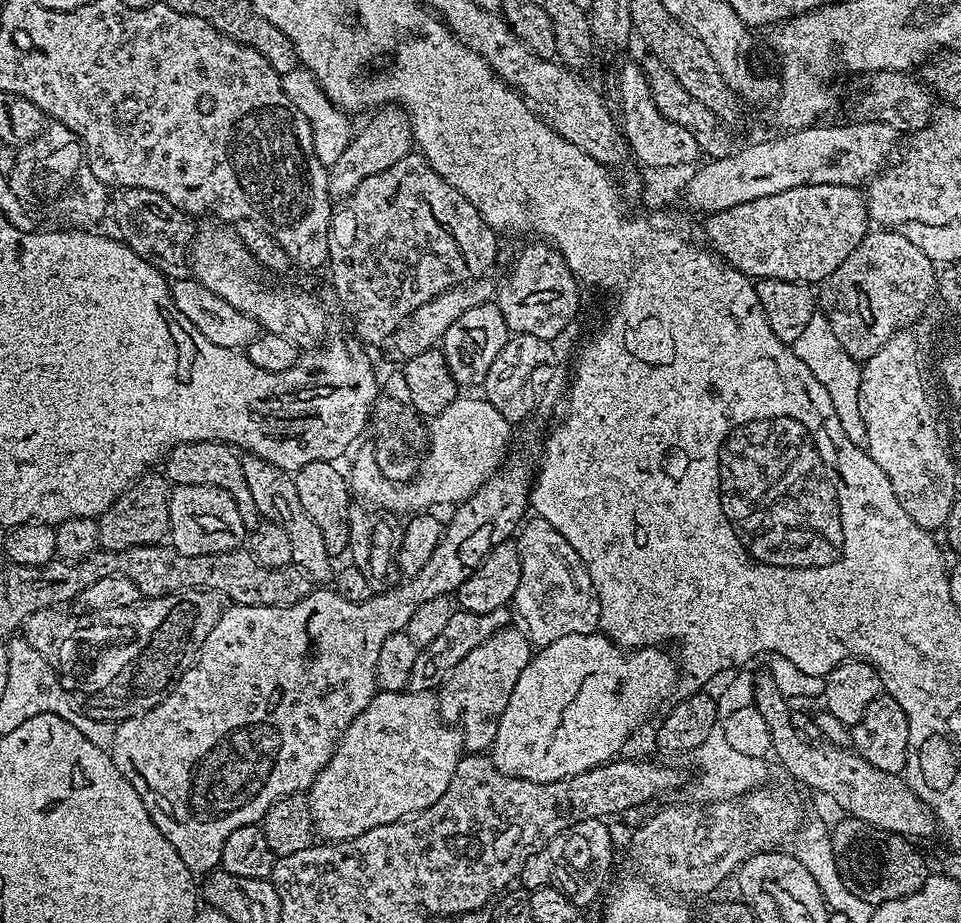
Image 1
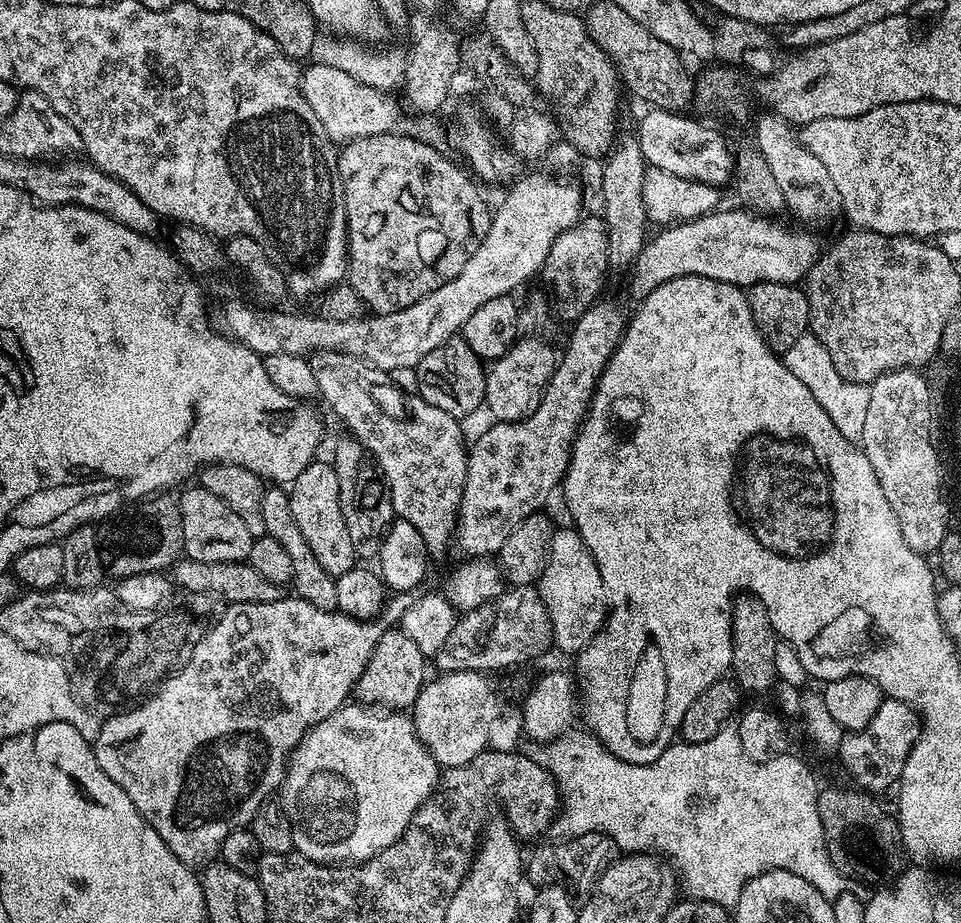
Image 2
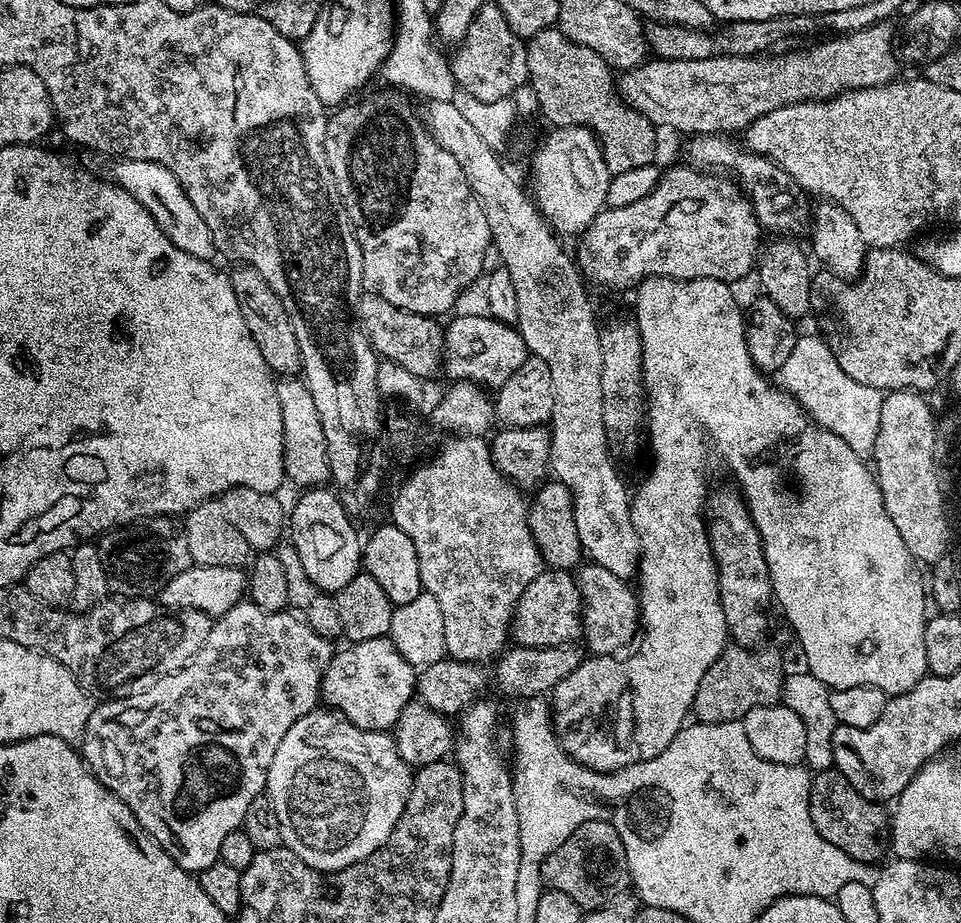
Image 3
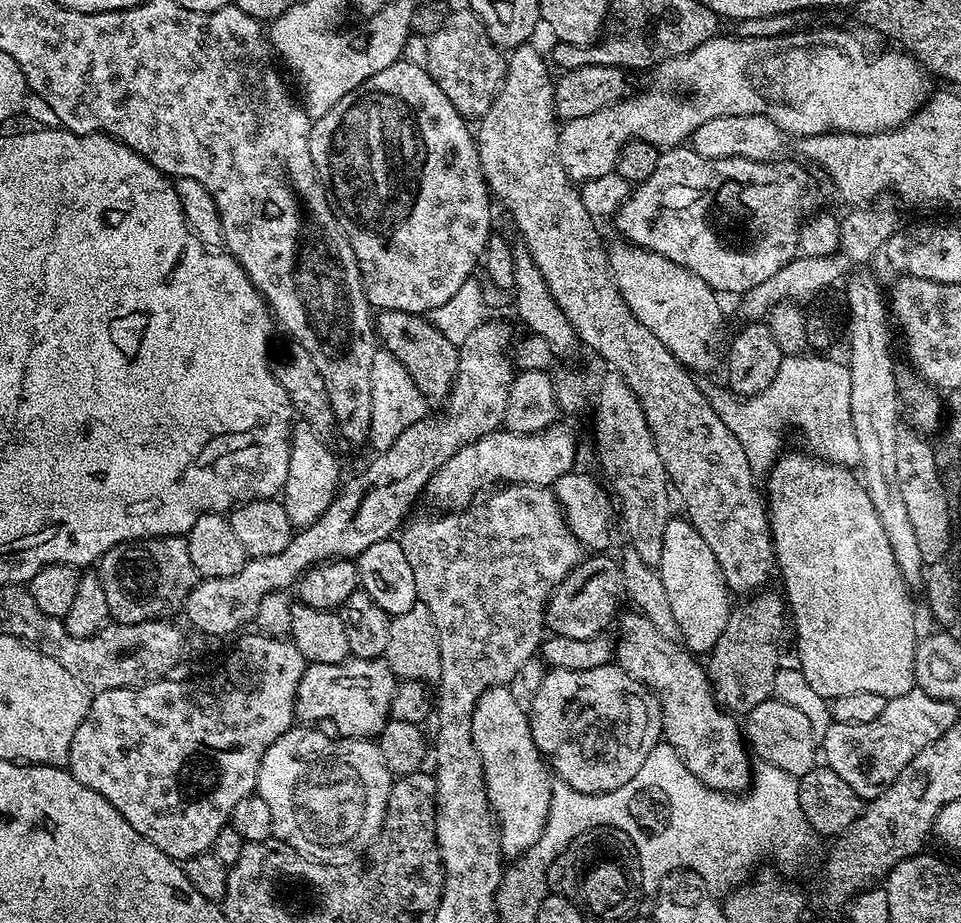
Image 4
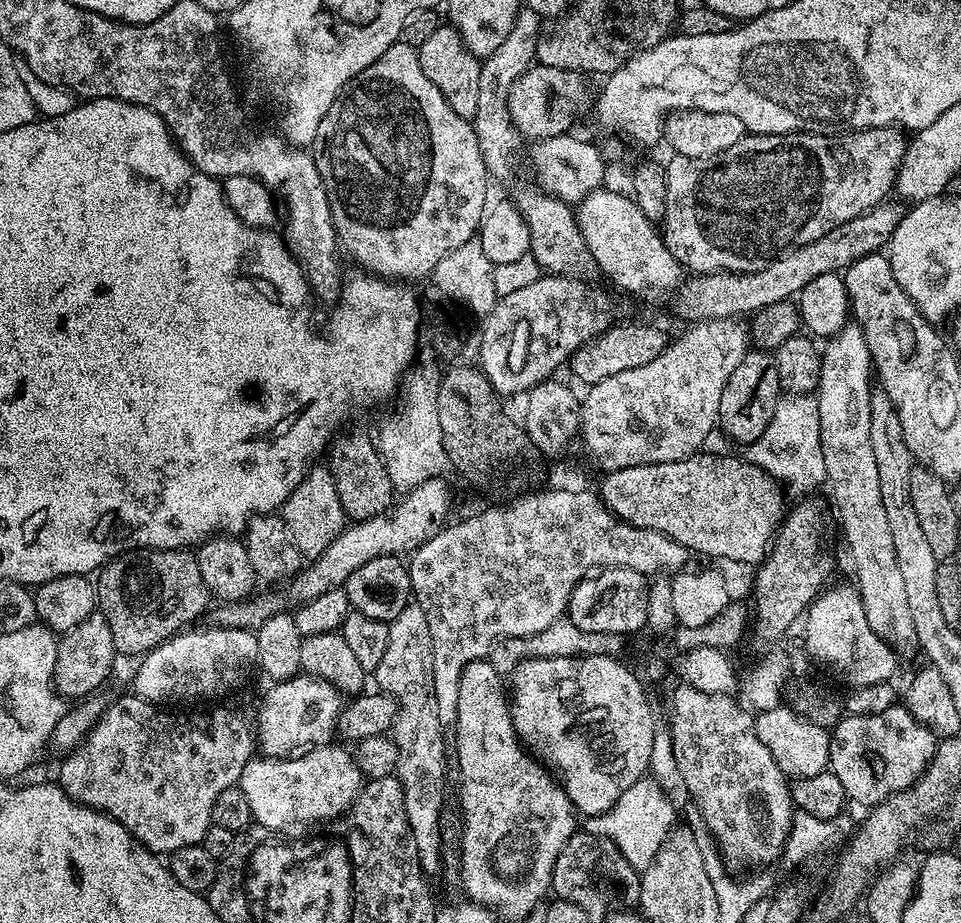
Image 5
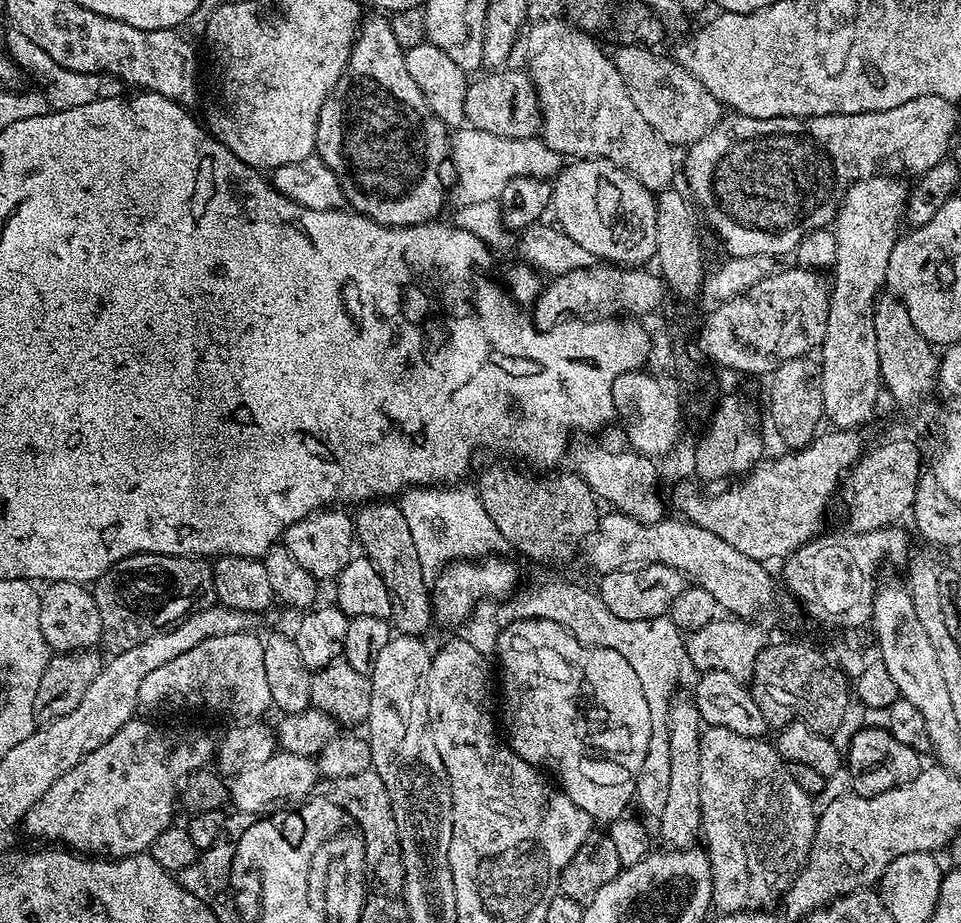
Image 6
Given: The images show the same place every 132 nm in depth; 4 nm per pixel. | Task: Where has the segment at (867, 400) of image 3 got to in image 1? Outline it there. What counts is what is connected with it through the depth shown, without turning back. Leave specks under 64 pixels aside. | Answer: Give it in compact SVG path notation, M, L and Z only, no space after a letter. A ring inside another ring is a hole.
M822 314L812 316L808 325L802 329L802 334L794 338L790 347L794 354L798 354L798 358L802 358L810 374L814 374L814 378L818 378L822 386L826 386L826 394L830 394L830 402L834 402L838 422L842 422L842 430L846 430L846 438L850 438L850 442L855 444L867 445L866 422L862 418L862 406L858 406L861 365L854 358L850 358L846 350L842 350L842 342L838 342L828 319Z

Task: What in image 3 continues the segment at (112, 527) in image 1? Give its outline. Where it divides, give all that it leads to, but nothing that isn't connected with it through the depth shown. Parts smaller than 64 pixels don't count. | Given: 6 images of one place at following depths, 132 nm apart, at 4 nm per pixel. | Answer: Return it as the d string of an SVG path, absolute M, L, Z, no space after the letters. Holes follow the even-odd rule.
M157 516L109 530L99 537L98 547L102 566L108 575L109 593L120 598L155 597L170 578L193 565L181 521L170 516Z

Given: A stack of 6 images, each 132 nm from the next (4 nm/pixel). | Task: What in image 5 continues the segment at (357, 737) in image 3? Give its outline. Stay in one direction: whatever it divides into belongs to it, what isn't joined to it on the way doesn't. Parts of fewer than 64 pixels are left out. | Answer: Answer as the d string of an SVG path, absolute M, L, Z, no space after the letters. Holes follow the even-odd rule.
M312 746L303 754L296 754L291 758L249 760L248 765L242 770L238 787L242 794L246 794L246 802L250 802L253 821L269 833L279 834L284 838L304 838L315 824L320 824L323 820L332 820L343 812L345 815L356 803L356 797L359 796L362 787L362 777L353 753L349 749L347 752L344 748L336 747Z

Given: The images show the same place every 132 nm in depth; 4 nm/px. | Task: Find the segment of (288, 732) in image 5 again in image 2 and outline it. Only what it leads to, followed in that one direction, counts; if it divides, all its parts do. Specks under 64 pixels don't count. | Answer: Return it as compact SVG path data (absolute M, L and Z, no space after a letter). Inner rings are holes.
M389 630L382 634L382 638L374 646L374 654L370 654L370 662L358 678L354 689L354 696L365 706L383 706L388 710L408 710L424 689L426 657L412 639L399 630Z

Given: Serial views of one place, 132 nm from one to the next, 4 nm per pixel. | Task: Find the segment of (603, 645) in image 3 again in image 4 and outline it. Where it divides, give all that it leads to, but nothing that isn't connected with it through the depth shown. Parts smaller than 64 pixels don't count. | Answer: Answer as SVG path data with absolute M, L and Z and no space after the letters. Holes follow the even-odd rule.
M635 610L626 612L618 620L620 637L614 640L614 660L625 674L645 684L659 700L663 739L679 754L690 774L706 787L725 794L747 789L754 768L751 763L748 765L750 752L741 725L733 713L716 703L705 665L701 661L699 664L683 643L665 638L650 618Z

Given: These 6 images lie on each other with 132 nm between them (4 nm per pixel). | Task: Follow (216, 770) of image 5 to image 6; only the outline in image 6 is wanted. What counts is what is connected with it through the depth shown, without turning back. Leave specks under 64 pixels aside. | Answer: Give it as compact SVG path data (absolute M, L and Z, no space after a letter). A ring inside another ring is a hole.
M140 719L126 722L110 742L102 742L98 750L86 754L78 766L66 770L66 774L59 776L54 786L50 786L50 790L30 806L24 815L22 828L40 840L36 842L63 846L77 854L107 854L112 858L139 856L151 849L154 838L158 838L162 830L173 827L172 811L176 804L178 808L182 778L203 769L207 760L209 763L214 744L204 736L183 736L176 728L163 728L160 724Z

